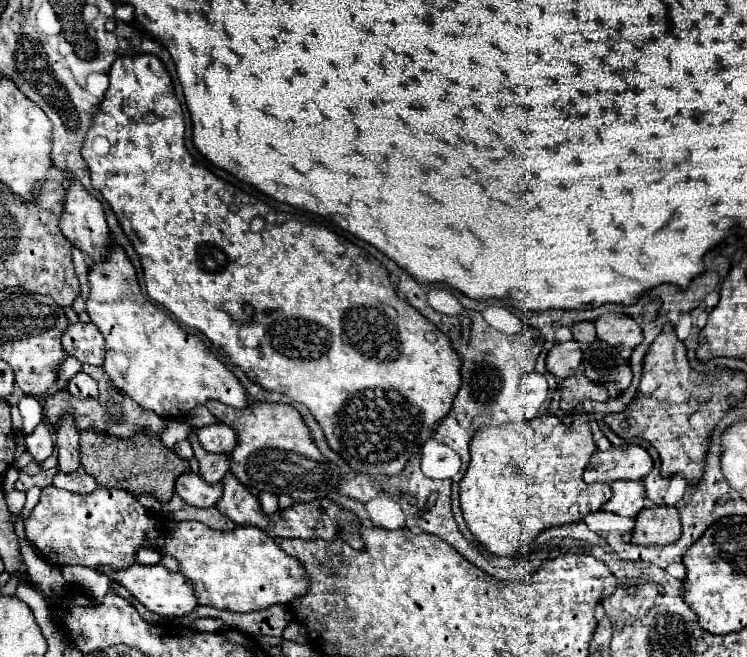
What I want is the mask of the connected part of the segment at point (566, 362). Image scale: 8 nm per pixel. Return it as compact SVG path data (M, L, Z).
M575 340L557 342L547 354L547 370L557 378L567 378L581 366L581 358L583 356Z

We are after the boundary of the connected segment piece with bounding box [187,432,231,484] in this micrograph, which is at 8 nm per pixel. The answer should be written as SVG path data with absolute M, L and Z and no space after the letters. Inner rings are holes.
M189 432L187 440L191 442L191 446L193 446L193 450L195 450L195 458L199 460L199 466L201 466L199 472L201 472L201 476L203 476L209 484L219 482L219 480L225 476L225 472L229 470L229 460L231 460L231 458L229 458L227 454L209 454L209 452L205 452L205 448L201 448L195 432Z

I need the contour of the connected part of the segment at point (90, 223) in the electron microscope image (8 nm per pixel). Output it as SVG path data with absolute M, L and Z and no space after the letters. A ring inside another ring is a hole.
M67 178L65 184L67 184L65 186L65 204L63 204L59 228L61 228L63 236L73 242L75 248L89 254L91 262L103 260L107 254L109 242L111 242L109 228L107 228L105 214L103 214L103 206L101 206L101 202L97 202L97 198L93 194L89 194L85 188L81 188L81 184L77 184L77 180Z

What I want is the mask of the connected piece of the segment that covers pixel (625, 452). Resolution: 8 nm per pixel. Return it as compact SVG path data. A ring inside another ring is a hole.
M639 444L611 446L609 450L597 450L583 474L585 482L605 482L615 480L643 480L653 468L649 452Z

